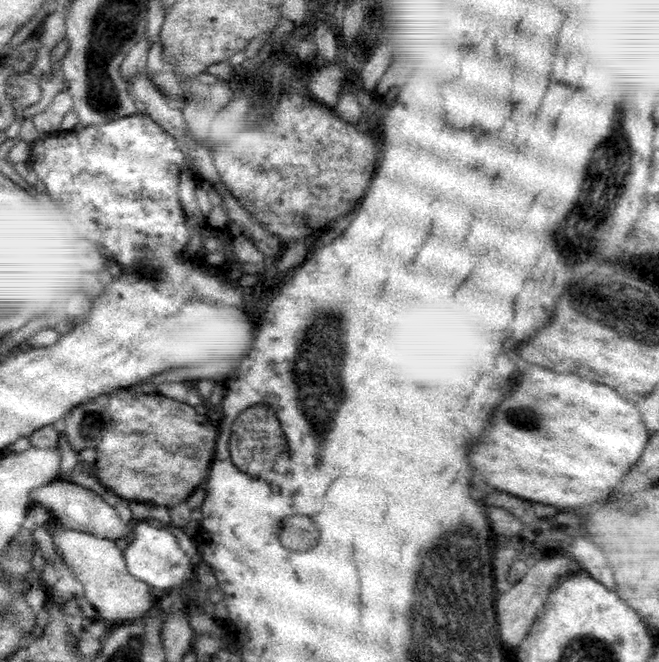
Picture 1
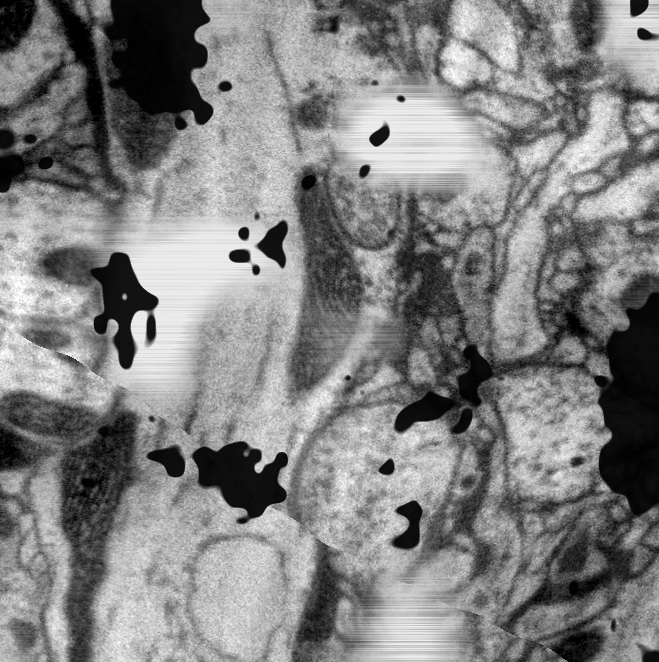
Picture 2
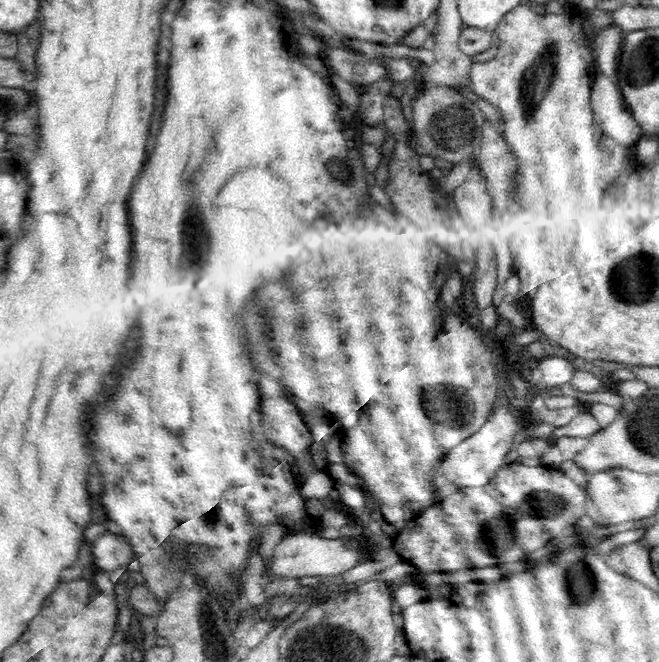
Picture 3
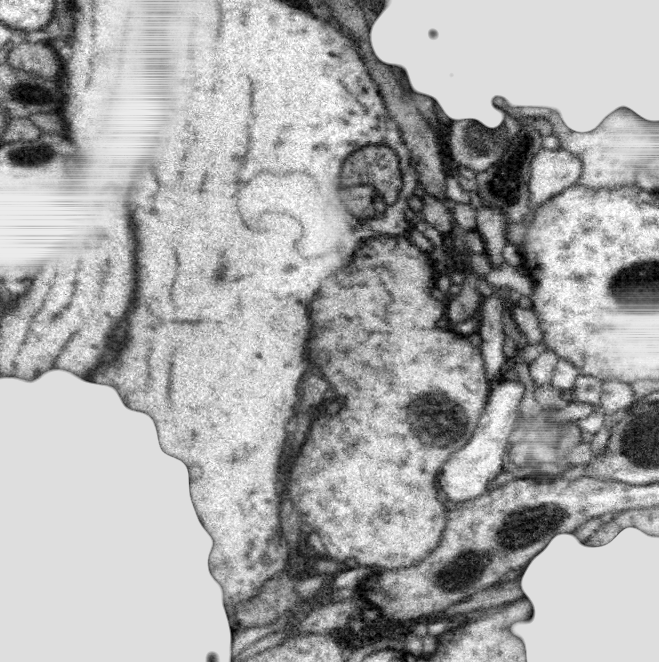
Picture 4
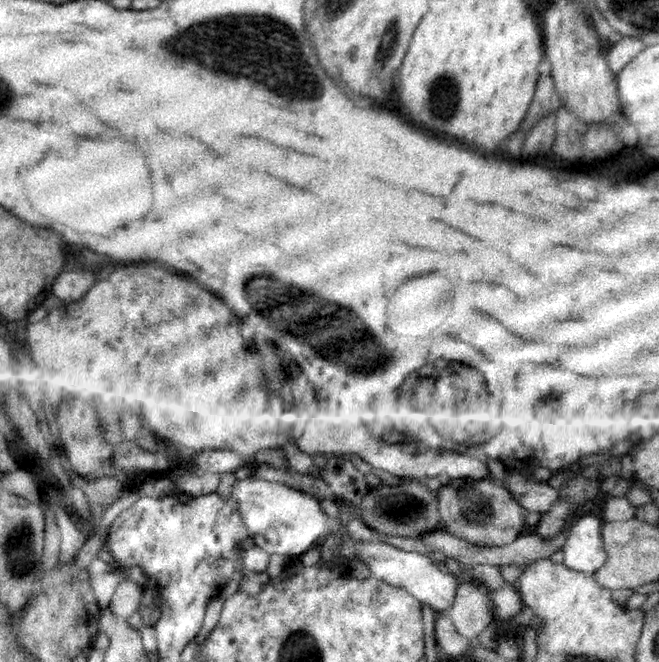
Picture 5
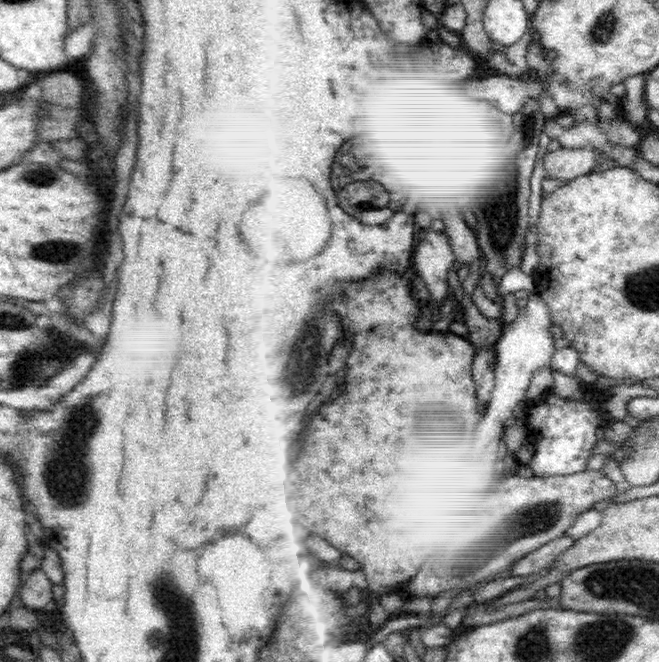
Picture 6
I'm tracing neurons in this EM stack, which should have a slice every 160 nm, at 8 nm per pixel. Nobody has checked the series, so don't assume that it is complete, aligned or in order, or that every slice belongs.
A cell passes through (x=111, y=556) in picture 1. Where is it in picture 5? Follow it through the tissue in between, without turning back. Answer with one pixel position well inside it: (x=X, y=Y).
(x=635, y=552)

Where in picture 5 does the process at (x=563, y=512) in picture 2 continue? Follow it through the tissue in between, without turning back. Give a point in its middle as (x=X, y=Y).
(x=124, y=659)

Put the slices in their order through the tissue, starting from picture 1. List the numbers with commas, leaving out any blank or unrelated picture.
1, 2, 5, 6, 4, 3

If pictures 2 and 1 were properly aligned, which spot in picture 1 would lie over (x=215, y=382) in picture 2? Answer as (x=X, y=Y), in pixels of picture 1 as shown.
(x=445, y=291)

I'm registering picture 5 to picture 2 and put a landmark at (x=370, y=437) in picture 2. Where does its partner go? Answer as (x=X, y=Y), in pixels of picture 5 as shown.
(x=203, y=357)

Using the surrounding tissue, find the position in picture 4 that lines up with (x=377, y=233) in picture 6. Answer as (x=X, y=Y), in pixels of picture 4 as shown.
(x=378, y=245)

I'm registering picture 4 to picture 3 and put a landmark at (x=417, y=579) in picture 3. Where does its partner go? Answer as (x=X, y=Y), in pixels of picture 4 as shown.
(x=369, y=620)

